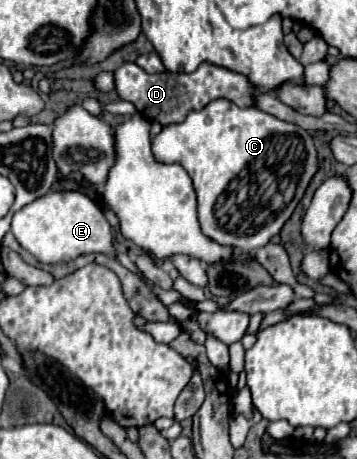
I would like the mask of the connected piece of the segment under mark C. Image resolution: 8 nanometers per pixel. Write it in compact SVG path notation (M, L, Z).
M214 100L204 110L190 112L184 122L164 126L152 140L152 154L164 164L180 164L188 172L198 196L198 220L202 232L234 250L256 250L266 246L290 218L318 170L316 148L306 130L258 108L240 108L230 100Z

